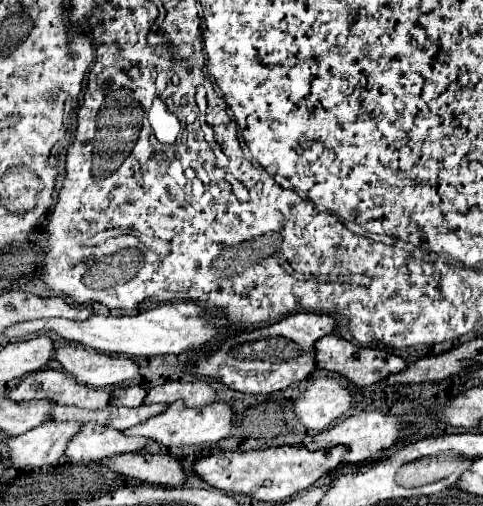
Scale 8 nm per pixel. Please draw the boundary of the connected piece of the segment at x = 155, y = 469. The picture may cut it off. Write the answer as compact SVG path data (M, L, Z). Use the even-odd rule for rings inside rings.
M120 453L96 461L128 479L138 479L152 485L178 487L184 483L182 463L172 455L148 455L148 453Z

